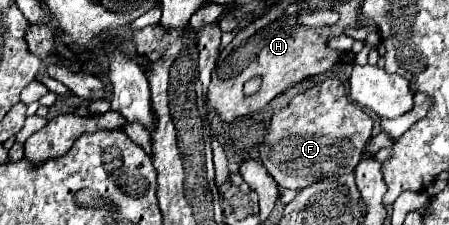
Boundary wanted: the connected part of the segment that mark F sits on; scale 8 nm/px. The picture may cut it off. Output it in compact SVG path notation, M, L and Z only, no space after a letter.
M338 78L324 80L298 94L290 104L272 116L266 142L260 146L260 160L282 188L304 188L318 180L334 180L354 172L372 134L370 114L348 100Z

